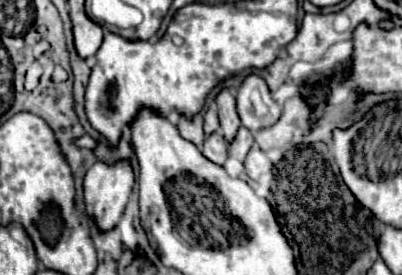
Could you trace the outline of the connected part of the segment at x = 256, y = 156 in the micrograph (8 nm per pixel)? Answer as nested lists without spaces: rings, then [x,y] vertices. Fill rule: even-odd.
[[[254,144],[254,146],[250,148],[246,160],[244,160],[244,166],[246,166],[246,174],[248,174],[252,180],[258,180],[260,174],[264,174],[264,172],[268,172],[268,170],[272,168],[272,162],[270,162],[270,158],[266,156],[266,152],[262,152],[258,144]]]

